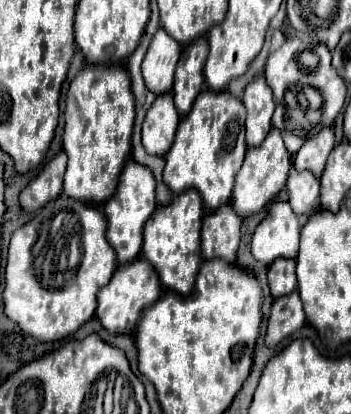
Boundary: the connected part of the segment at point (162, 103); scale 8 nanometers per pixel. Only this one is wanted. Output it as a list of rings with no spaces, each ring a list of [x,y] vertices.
[[[162,93],[150,105],[142,125],[142,143],[150,155],[164,155],[174,141],[174,131],[180,123],[180,115],[174,107],[170,93]]]

